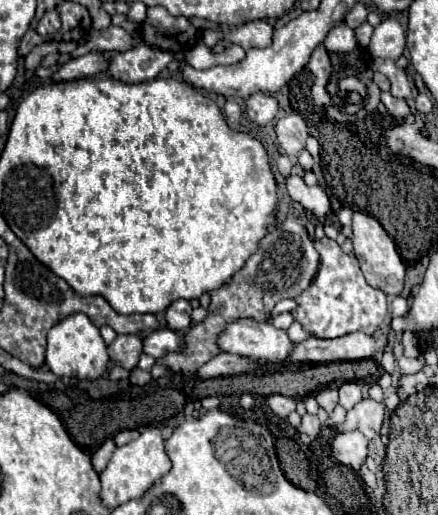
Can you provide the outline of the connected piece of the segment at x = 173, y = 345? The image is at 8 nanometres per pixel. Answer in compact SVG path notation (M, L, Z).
M157 329L143 339L143 353L159 359L171 351L179 351L179 337L171 329Z

